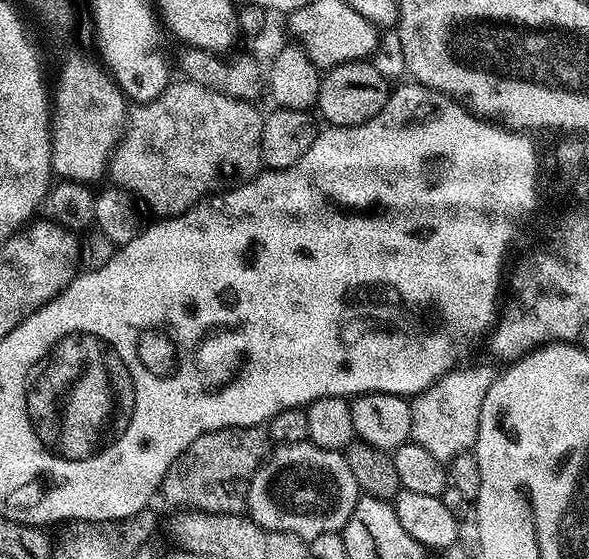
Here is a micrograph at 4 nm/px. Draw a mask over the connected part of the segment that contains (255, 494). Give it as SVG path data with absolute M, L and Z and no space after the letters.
M308 440L291 446L278 446L262 463L250 482L246 497L249 517L266 530L283 530L307 540L325 534L336 534L352 516L360 497L360 487L341 450L325 450Z

